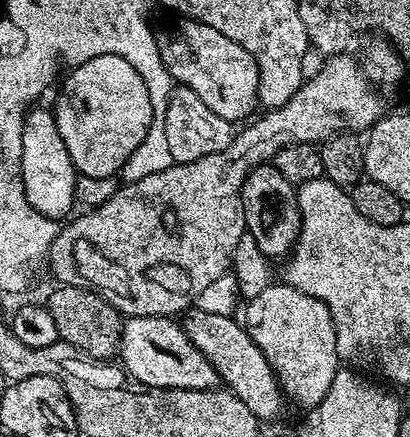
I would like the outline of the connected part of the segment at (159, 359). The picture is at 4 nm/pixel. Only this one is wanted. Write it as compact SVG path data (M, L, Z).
M156 315L127 317L122 324L120 362L127 375L145 386L165 390L213 390L220 379L208 364L204 352L188 340L185 330L173 317Z

